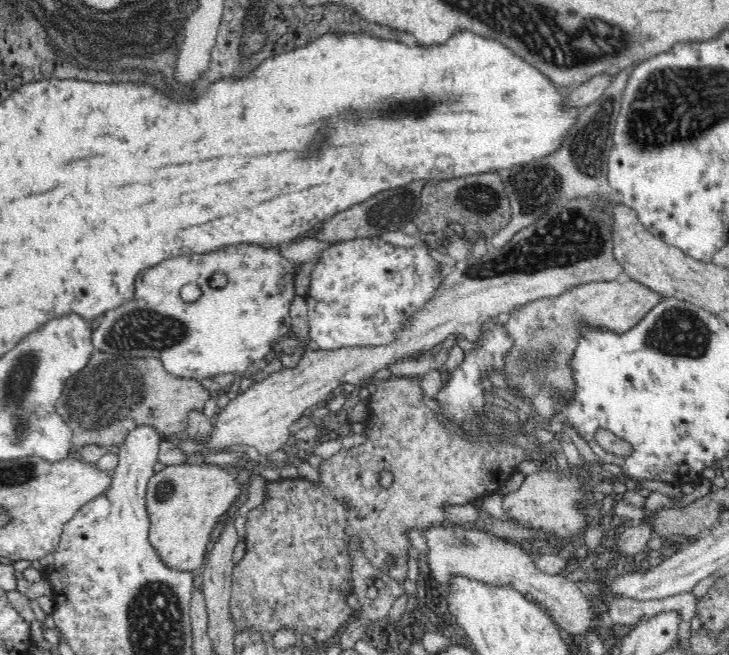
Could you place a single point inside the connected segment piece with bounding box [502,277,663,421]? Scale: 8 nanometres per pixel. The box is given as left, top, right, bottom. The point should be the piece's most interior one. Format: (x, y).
(545, 332)

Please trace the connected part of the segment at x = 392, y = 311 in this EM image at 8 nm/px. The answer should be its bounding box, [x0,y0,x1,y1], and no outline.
[306,237,447,350]

